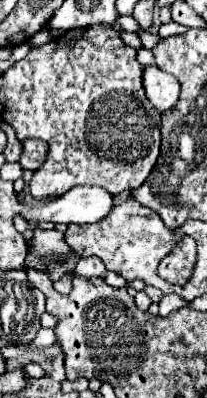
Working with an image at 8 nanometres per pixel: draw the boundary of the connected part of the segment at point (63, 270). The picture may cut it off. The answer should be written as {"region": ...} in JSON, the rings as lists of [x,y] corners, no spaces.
{"region":[[[33,227],[33,237],[29,241],[27,259],[23,269],[39,269],[47,271],[53,281],[75,271],[75,263],[79,255],[67,245],[65,235],[57,229],[41,229]]]}

